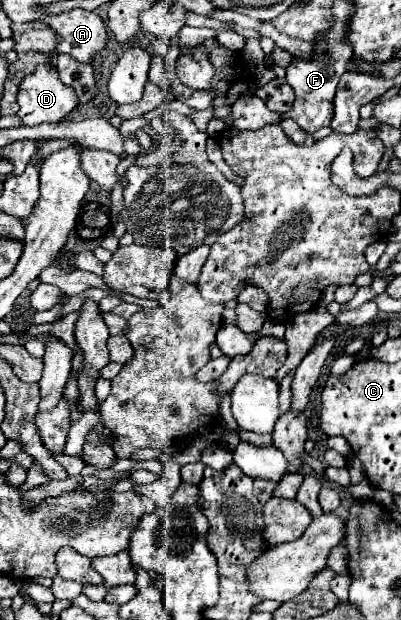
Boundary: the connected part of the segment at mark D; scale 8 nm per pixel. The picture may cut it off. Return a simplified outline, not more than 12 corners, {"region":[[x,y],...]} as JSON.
{"region":[[54,65],[20,83],[24,125],[56,123],[78,105]]}

